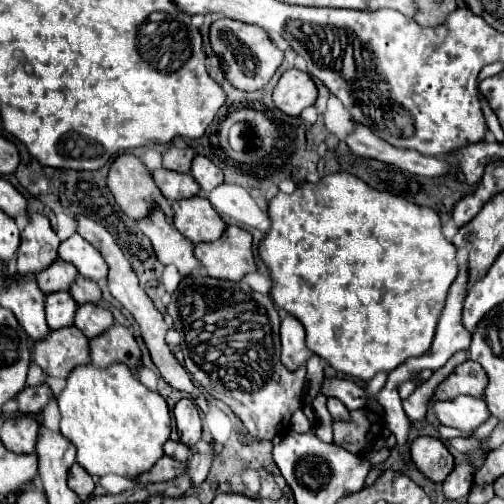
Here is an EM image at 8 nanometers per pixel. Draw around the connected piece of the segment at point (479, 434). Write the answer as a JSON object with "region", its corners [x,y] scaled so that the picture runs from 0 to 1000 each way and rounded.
{"region":[[[974,827],[966,839],[958,839],[950,851],[942,851],[938,855],[938,863],[935,863],[935,871],[946,871],[946,875],[966,875],[970,871],[970,863],[978,859],[978,851],[986,847],[986,831],[982,827]]]}

